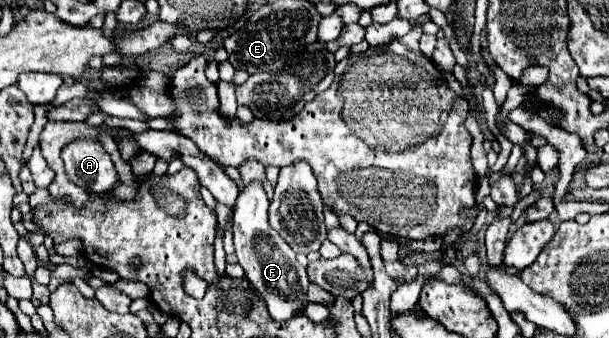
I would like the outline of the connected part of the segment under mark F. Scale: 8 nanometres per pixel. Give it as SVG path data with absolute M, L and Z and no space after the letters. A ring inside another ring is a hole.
M259 181L247 185L233 207L233 241L239 265L245 269L245 277L265 301L273 321L289 321L307 305L309 279L305 267L295 259L295 251L281 239L281 235L267 221L269 199Z

